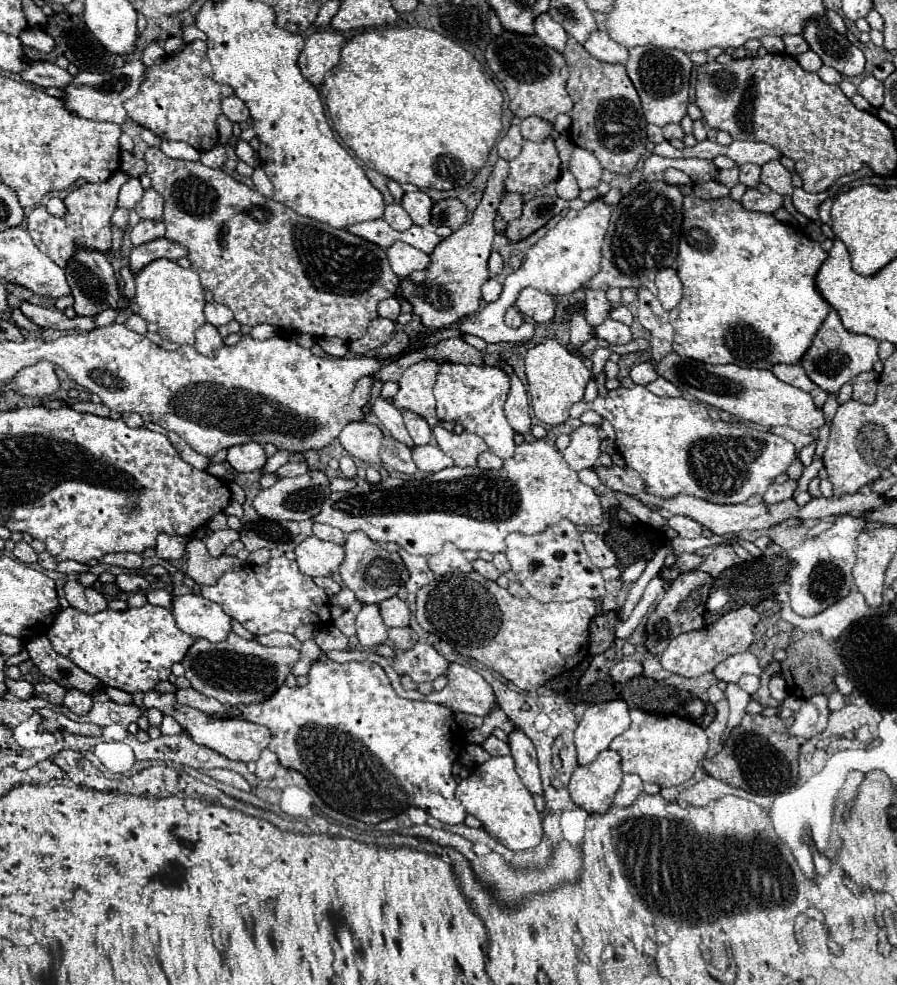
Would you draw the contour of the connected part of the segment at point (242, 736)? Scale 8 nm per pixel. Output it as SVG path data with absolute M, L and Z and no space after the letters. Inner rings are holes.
M146 691L144 693L144 707L150 709L160 709L164 715L170 715L174 717L180 727L190 735L190 739L194 739L194 743L200 743L200 745L206 745L210 749L214 749L216 753L224 755L226 759L232 759L232 761L258 761L258 755L262 753L262 749L268 747L270 743L270 729L264 727L264 725L256 725L252 721L244 721L244 719L234 719L234 717L216 717L216 715L210 715L210 713L204 713L204 711L198 711L194 707L188 707L188 705L180 705L176 701L176 693L160 693L160 691Z

